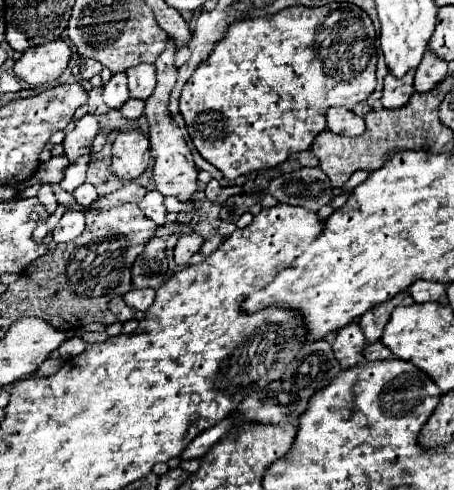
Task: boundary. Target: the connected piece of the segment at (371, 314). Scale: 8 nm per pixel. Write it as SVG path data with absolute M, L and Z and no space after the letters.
M402 291L402 293L398 293L396 297L380 303L380 305L372 307L368 313L364 313L358 323L360 323L360 327L362 327L362 331L364 331L366 339L368 339L368 343L374 343L374 341L380 339L382 329L384 329L384 325L388 323L394 307L398 307L398 305L412 305L412 303L414 303L414 301L412 301L410 293L408 293L408 291Z

